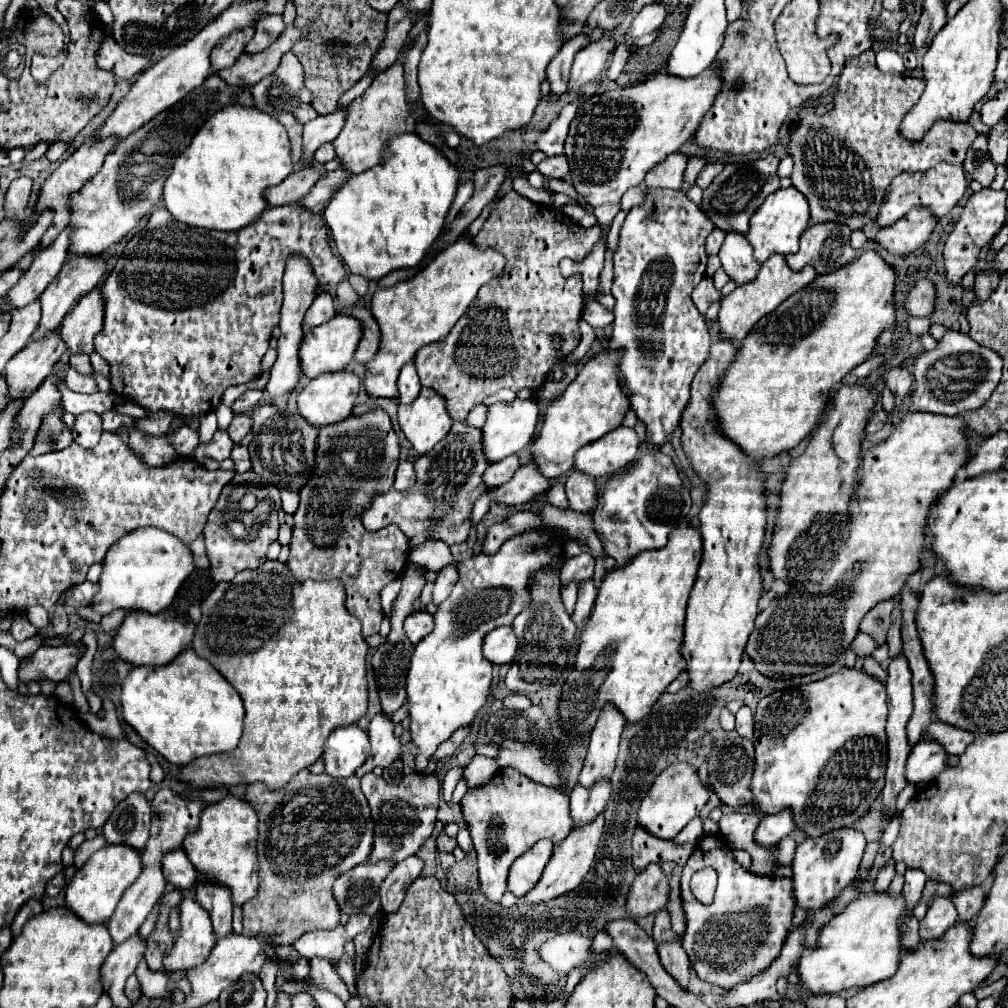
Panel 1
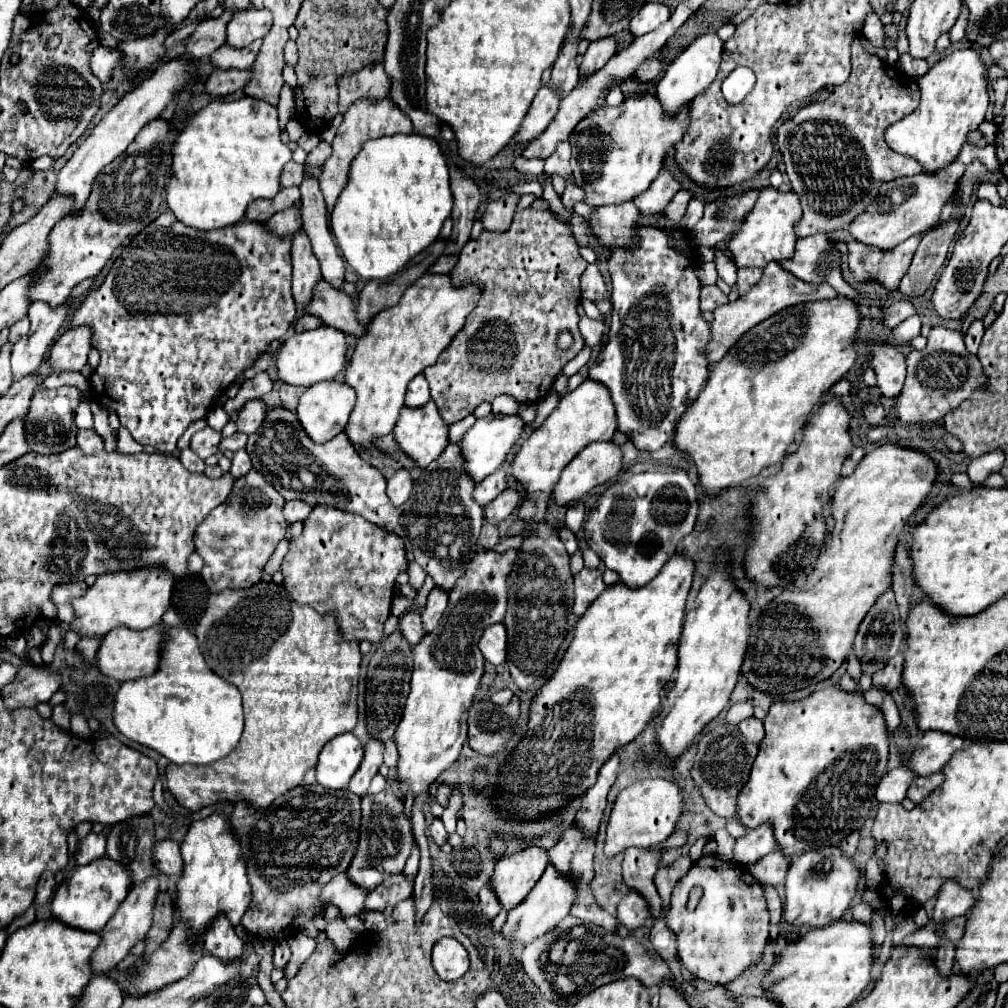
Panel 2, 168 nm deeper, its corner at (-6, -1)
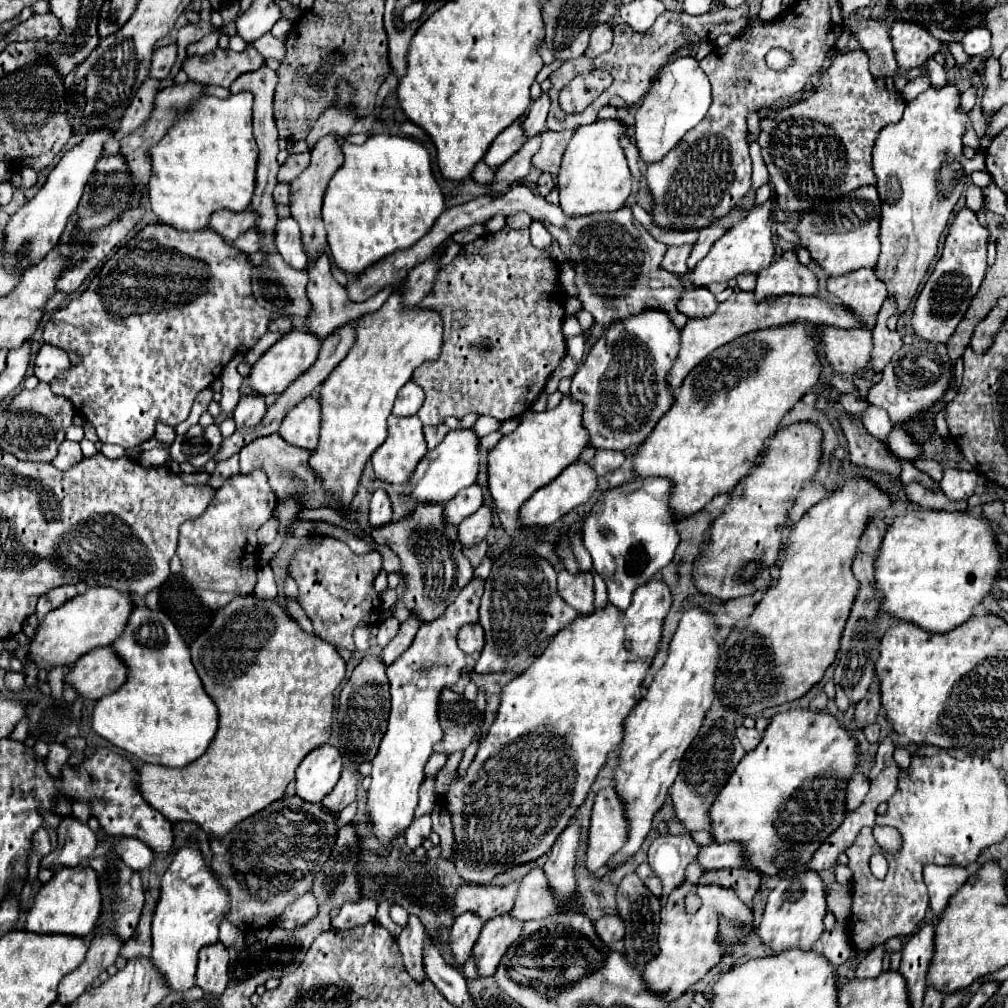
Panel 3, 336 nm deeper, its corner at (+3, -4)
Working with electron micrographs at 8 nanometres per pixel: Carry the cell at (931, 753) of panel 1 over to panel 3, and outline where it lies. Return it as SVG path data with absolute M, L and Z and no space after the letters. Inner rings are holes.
M855 774L855 776L849 780L849 784L847 784L845 812L855 810L855 808L863 802L863 798L865 798L867 792L869 792L869 778L865 778L863 774Z

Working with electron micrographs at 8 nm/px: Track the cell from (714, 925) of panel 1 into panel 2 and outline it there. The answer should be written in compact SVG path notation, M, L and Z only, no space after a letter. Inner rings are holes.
M702 855L690 871L678 881L672 893L670 911L664 917L666 925L676 933L678 939L678 955L684 963L684 967L698 979L726 985L740 977L746 969L756 965L764 953L764 947L770 943L770 917L768 917L768 905L764 897L764 889L758 881L748 883L748 869L744 865L738 865L734 861L722 861L716 855ZM692 887L702 887L704 895L694 911L686 911L688 893Z

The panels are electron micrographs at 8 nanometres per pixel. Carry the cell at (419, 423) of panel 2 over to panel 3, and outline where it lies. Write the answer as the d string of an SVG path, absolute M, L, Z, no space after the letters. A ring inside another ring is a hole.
M391 414L387 418L387 432L389 432L387 440L371 456L371 464L377 480L389 482L389 484L405 484L405 480L409 480L409 472L413 472L413 468L417 466L417 460L421 460L421 456L425 456L427 452L427 444L421 428L423 424L417 416L397 418Z

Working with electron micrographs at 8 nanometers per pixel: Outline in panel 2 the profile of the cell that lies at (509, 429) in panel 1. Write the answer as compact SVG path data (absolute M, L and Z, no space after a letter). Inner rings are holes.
M494 413L480 417L472 425L472 429L462 439L462 455L466 459L466 471L474 477L474 481L482 481L484 477L488 477L490 473L504 465L514 443L522 437L524 427L526 423L520 415L494 415Z

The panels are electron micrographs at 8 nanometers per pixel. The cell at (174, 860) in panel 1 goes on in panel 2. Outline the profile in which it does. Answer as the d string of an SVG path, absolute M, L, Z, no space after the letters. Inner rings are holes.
M172 839L158 841L156 847L154 847L154 865L158 867L160 873L180 877L180 873L184 869L180 845L176 841L172 841Z

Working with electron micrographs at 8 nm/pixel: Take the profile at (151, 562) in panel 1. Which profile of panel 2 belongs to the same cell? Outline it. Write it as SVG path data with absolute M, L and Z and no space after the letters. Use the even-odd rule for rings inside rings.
M144 567L136 571L114 571L104 573L96 579L96 583L88 589L88 593L74 601L74 621L72 629L86 635L104 637L110 629L118 625L126 625L130 629L148 629L162 621L162 615L170 607L172 587L176 577L164 567Z

